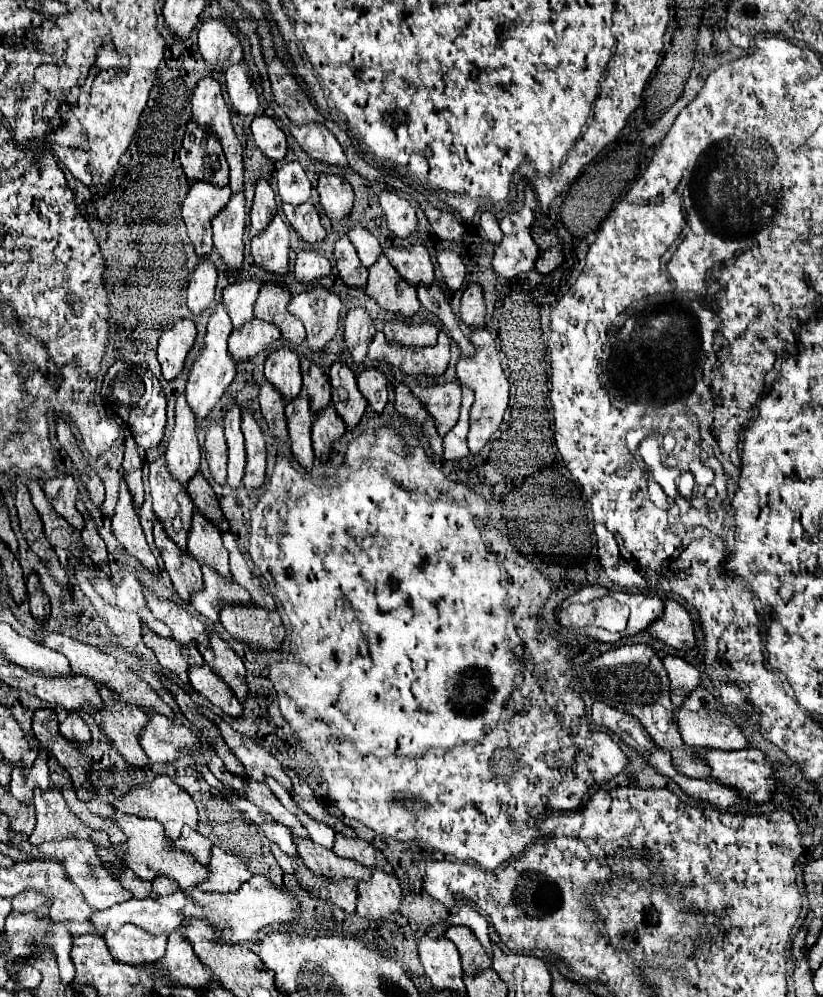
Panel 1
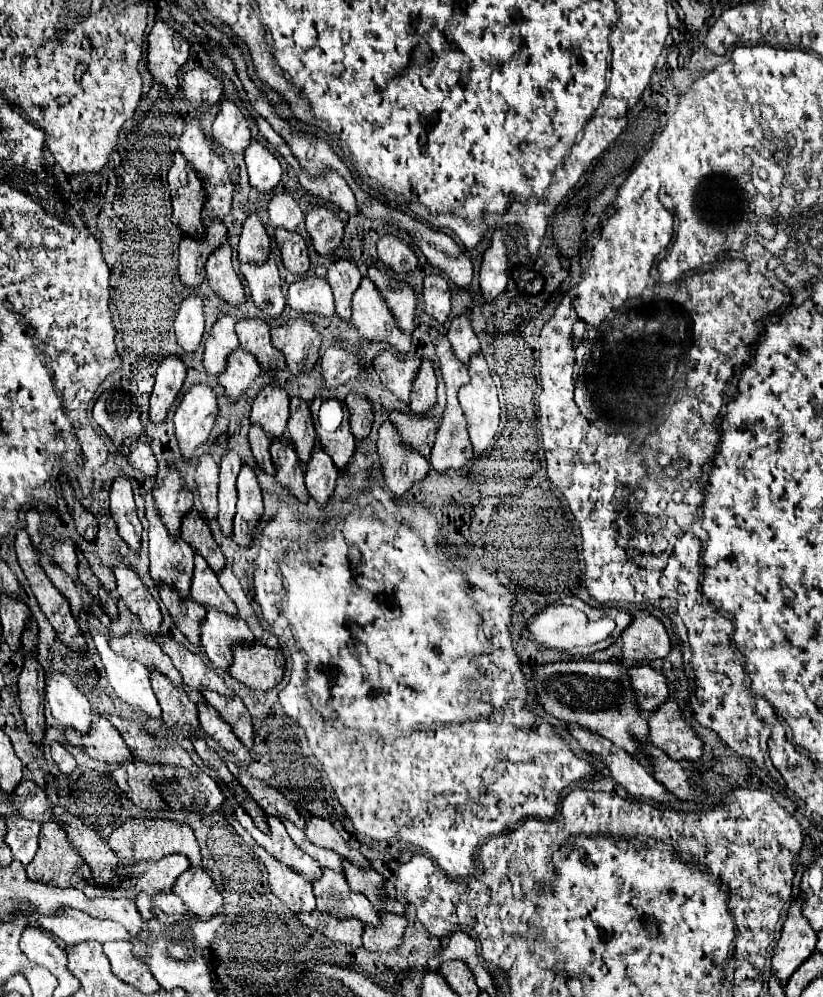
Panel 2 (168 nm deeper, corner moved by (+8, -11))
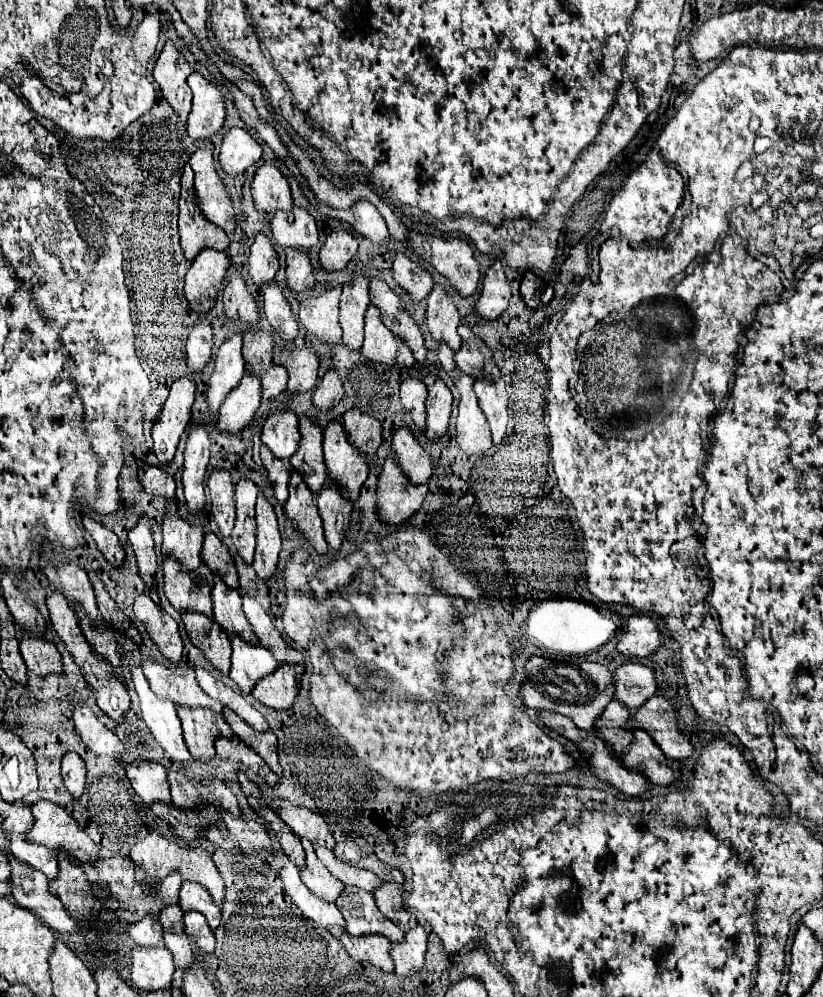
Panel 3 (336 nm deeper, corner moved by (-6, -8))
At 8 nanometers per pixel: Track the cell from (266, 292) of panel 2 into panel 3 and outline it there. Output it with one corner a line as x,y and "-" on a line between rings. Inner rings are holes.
267,283
263,287
263,315
269,321
269,325
275,329
275,333
279,333
283,339
291,341
297,337
299,333
299,325
291,313
291,307
281,291
281,287
277,287
275,283

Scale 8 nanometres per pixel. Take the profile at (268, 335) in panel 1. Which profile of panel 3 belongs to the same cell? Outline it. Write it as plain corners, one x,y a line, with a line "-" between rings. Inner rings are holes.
245,373
239,387
235,387
221,405
217,421
219,431
239,435
253,423
259,405
261,405
261,383
255,375

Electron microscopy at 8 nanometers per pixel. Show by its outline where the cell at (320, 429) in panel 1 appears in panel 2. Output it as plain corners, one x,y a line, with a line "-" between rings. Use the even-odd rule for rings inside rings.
315,446
305,468
305,486
309,490
309,496
313,496
319,506
325,506
329,496
333,494
337,474
339,470
333,464
331,456
321,446

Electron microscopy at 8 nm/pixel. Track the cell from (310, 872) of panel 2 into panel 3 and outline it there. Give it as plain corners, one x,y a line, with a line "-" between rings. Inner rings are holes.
303,841
303,849
307,855
307,867
305,871
301,871
301,879
303,883
313,891
313,895
317,895
319,899
327,901
327,903
335,903
335,899
341,895
343,891
343,883
339,883
317,859
313,845

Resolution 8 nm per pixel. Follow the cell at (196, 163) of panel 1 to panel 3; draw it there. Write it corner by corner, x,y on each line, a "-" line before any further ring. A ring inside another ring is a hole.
189,163
183,169
181,177
181,199
179,199
179,237
181,249
187,261
193,261
195,255
203,249
225,251
229,247
229,237
209,223
197,207
193,191
193,169

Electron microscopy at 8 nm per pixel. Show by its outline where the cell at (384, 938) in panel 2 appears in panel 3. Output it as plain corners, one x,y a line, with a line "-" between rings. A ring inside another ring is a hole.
421,925
407,931
403,943
395,943
391,949
391,957
395,961
395,973
401,979
407,979
423,969
427,951
427,933

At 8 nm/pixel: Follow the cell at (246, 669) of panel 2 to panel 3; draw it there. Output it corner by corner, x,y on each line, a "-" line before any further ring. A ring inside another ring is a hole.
301,665
279,667
275,673
261,679
251,695
265,707
271,707
275,711
287,711
293,707
293,701
299,695
303,673
305,669

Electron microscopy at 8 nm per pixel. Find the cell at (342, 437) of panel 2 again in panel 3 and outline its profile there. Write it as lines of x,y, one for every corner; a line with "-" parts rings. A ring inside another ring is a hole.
329,423
329,427
323,433
323,451
325,451
325,465
327,465
327,473
329,479
339,479
339,483
343,483
343,491
347,491
347,499
351,499
351,503
355,503
359,499
359,489
363,485
363,481
367,479
367,459
357,453
351,443
347,441
347,435
343,431
341,423

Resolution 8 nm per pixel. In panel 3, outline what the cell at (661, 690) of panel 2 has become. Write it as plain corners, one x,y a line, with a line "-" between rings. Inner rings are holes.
625,663
613,675
615,675
615,699
629,709
641,707
657,691
655,675
645,665

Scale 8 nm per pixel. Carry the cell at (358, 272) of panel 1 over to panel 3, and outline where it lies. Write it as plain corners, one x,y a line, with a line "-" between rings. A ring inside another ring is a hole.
359,277
341,293
339,325
343,329
343,345
347,349
361,349
363,343
363,317
369,307
369,279

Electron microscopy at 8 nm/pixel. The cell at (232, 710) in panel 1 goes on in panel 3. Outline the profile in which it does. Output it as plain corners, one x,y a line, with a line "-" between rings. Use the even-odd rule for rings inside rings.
237,737
233,739
217,739
215,743
217,755
221,759
231,759
235,763
245,765
247,769
255,771
259,777
267,779
269,777
269,785
277,783
277,777
269,771
269,767
263,763
263,759
259,759
259,755
255,755
255,751
251,751
243,741
239,741

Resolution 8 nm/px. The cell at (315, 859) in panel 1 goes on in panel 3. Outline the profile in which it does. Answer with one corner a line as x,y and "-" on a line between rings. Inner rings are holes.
345,887
335,905
347,921
349,935
383,935
391,943
401,943
405,937
405,933
397,925
381,915
373,895
367,891

